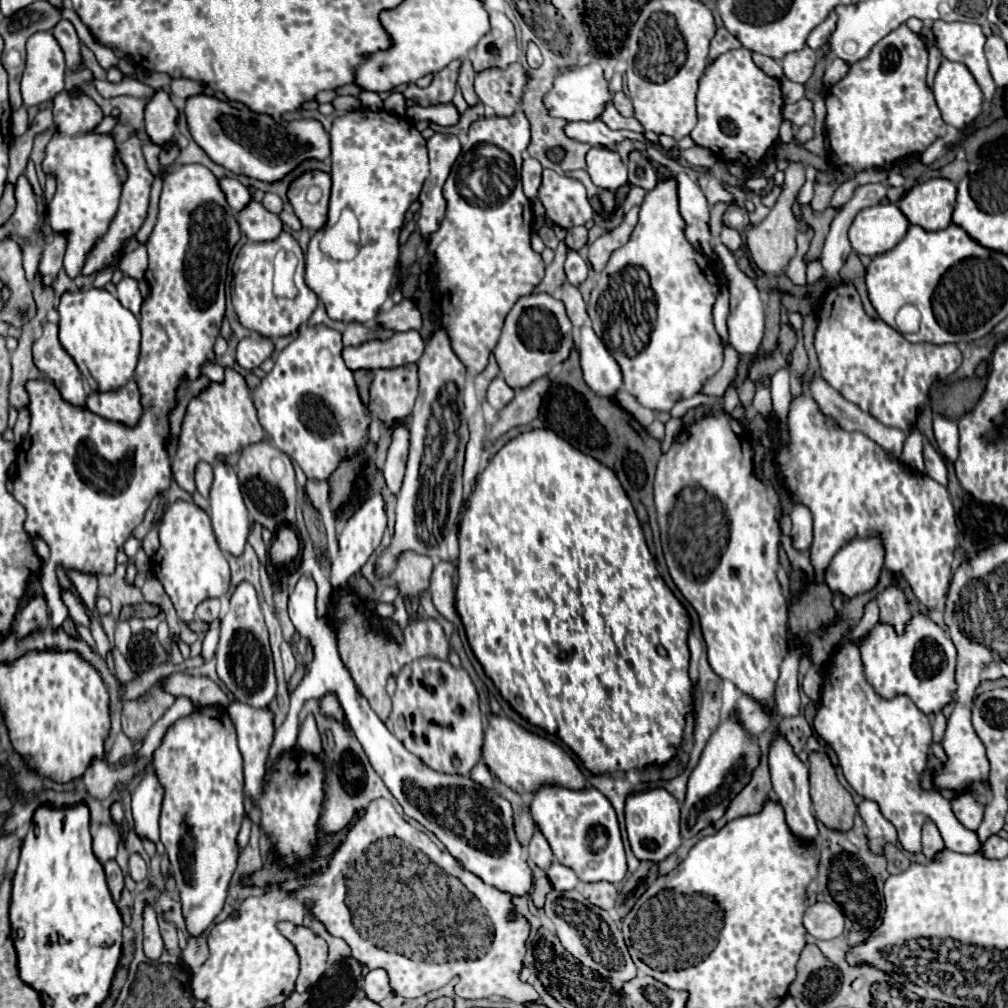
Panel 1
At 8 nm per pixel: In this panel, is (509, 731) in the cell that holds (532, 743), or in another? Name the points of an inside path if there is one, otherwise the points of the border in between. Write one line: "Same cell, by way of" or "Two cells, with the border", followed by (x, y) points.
Same cell, by way of (515, 743)

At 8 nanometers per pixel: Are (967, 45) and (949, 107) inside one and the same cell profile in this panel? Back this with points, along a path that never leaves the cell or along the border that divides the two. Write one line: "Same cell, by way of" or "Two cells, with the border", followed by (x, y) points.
Two cells, with the border (944, 58), (966, 65), (966, 68), (970, 70), (978, 86), (981, 88), (985, 106)

